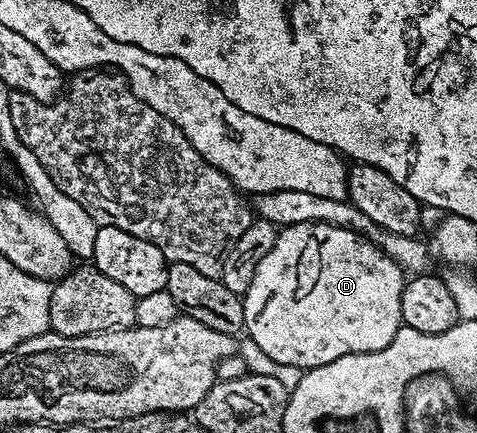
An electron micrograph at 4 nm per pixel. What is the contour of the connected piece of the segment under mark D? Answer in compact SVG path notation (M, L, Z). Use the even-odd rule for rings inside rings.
M310 221L309 223L297 223L296 225L284 225L276 232L273 251L261 259L257 267L257 275L253 275L253 283L249 283L249 291L242 294L243 310L245 311L245 333L250 341L257 343L269 359L277 359L277 363L289 363L293 367L304 371L316 369L325 363L333 363L350 353L372 353L389 347L393 335L402 329L403 323L403 286L405 274L397 263L389 255L382 253L372 241L361 236L360 233L349 231L345 227L337 227L321 221Z

